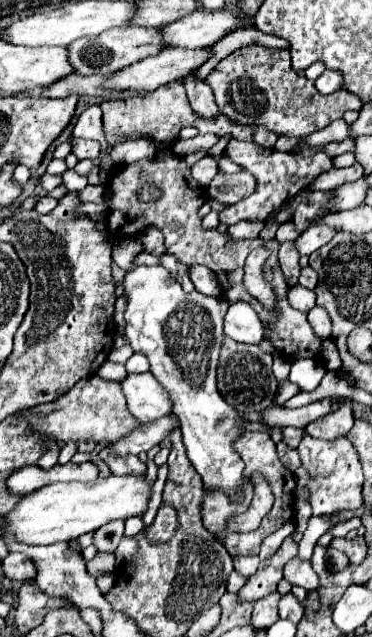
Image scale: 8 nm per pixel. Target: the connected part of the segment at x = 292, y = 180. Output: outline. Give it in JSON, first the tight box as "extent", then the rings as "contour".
{"extent":[220,138,332,224],"contour":[[[232,138],[228,142],[224,152],[234,164],[252,172],[258,180],[258,190],[250,198],[220,212],[220,222],[226,222],[226,224],[236,224],[240,220],[266,220],[274,212],[274,208],[280,208],[284,202],[294,198],[300,190],[310,186],[310,182],[318,174],[332,168],[332,158],[326,156],[324,152],[318,152],[310,158],[304,158],[296,152],[278,152],[278,150],[262,148],[254,142],[244,142],[244,140],[236,140],[236,138]]]}

